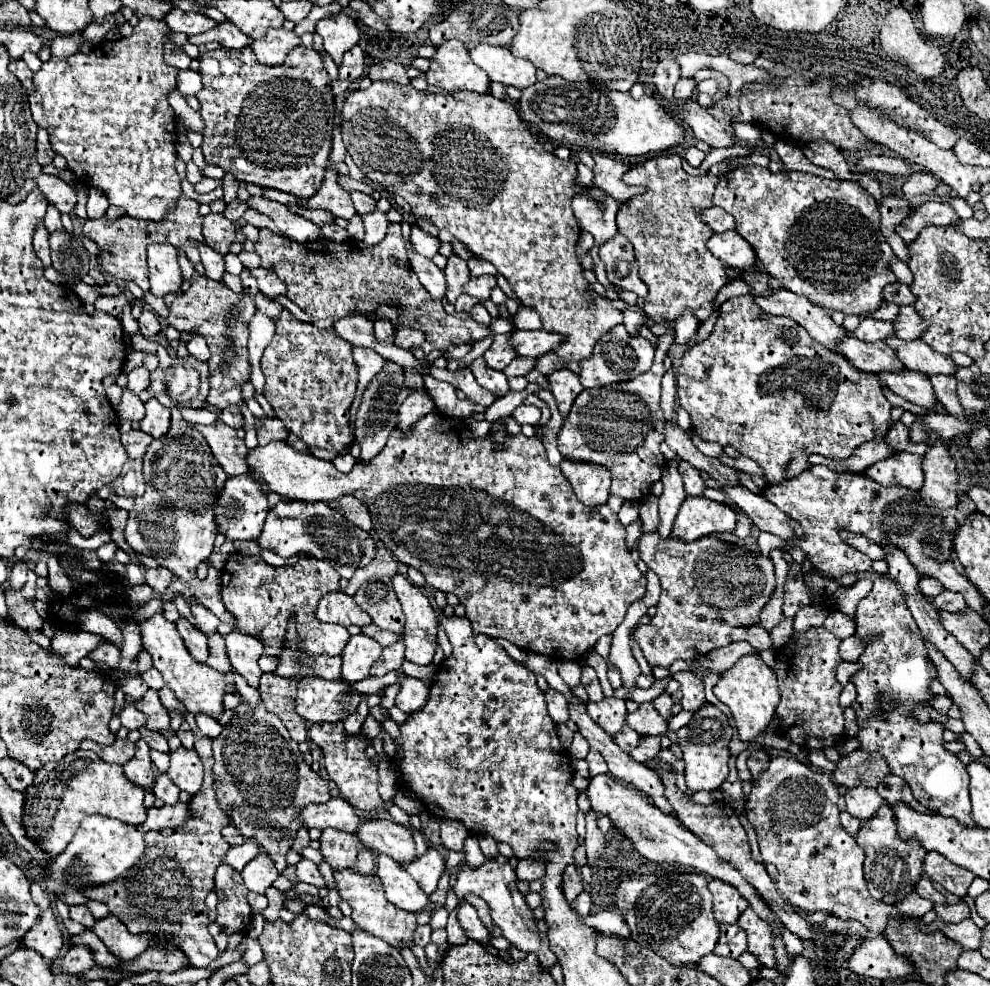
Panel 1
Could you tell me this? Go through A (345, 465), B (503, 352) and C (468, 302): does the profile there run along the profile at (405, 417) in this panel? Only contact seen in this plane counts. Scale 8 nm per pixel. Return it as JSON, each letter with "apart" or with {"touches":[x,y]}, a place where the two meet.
{"A":"apart","B":"apart","C":"apart"}

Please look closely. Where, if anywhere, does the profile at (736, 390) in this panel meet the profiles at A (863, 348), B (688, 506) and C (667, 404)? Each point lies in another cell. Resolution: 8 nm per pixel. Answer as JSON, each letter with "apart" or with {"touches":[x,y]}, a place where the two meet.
{"A":{"touches":[855,364]},"B":"apart","C":{"touches":[675,385]}}

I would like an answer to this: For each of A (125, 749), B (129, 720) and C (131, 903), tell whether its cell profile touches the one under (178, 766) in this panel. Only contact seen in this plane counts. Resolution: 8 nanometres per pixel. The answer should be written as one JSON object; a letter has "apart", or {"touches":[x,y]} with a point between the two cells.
{"A":"apart","B":"apart","C":{"touches":[203,771]}}

